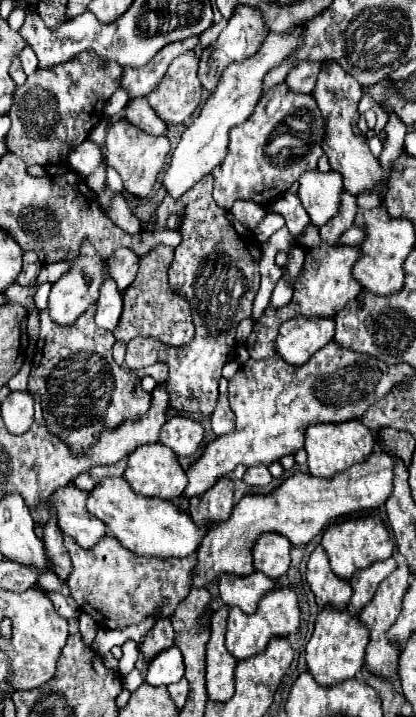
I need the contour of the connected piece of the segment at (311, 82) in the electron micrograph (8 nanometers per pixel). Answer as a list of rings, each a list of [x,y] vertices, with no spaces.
[[[304,60],[298,66],[294,66],[290,70],[290,74],[286,76],[286,84],[290,86],[292,92],[302,92],[302,94],[310,94],[316,86],[316,78],[318,72],[322,68],[322,62],[310,62]]]

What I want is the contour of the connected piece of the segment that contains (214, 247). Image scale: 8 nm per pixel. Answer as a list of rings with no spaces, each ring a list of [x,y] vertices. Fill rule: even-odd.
[[[206,176],[180,200],[170,200],[166,196],[156,212],[158,230],[166,230],[166,218],[172,214],[180,214],[182,220],[178,228],[182,234],[182,244],[176,248],[168,274],[172,288],[180,292],[192,306],[196,326],[194,340],[172,348],[158,344],[158,340],[138,336],[130,340],[126,352],[126,366],[130,370],[138,370],[148,362],[166,362],[170,368],[170,408],[200,416],[210,416],[214,412],[222,368],[234,356],[236,326],[240,320],[250,318],[252,312],[252,302],[260,284],[258,262],[262,256],[260,244],[254,240],[250,230],[238,224],[228,210],[222,210],[214,204],[212,186],[212,176]]]

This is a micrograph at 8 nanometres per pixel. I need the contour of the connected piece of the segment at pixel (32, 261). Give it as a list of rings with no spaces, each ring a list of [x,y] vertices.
[[[26,252],[26,254],[24,254],[22,272],[18,274],[16,284],[20,284],[20,286],[30,286],[30,284],[36,280],[40,268],[42,268],[42,264],[40,264],[38,256],[34,256],[34,252]]]

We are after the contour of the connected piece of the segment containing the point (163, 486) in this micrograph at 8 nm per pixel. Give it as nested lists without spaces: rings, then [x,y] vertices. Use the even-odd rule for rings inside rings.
[[[160,442],[142,444],[132,454],[128,454],[124,478],[126,478],[126,482],[132,486],[132,490],[136,494],[140,494],[140,496],[152,496],[152,498],[162,498],[162,500],[178,498],[184,492],[186,484],[188,484],[186,472],[178,464],[176,454],[168,446],[164,446]]]

